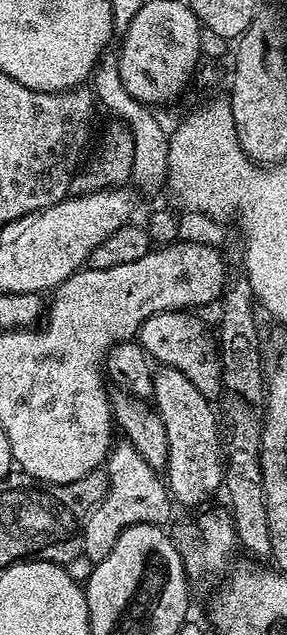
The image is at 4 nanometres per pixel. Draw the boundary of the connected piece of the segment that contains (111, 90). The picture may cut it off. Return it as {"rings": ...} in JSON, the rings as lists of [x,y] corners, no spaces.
{"rings":[[[104,56],[96,65],[91,76],[91,89],[96,96],[98,104],[103,106],[115,118],[120,119],[128,125],[134,139],[134,155],[132,174],[145,183],[159,184],[166,178],[168,167],[168,143],[170,141],[166,128],[163,129],[160,121],[155,117],[156,113],[150,106],[135,101],[125,90],[121,79],[119,64],[116,58]]]}

